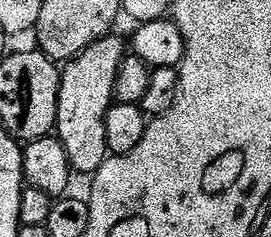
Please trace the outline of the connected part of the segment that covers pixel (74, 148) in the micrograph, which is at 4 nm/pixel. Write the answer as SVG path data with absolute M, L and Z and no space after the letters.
M116 36L103 37L86 47L86 51L63 66L60 75L60 102L54 133L66 147L66 155L77 174L95 175L110 156L106 143L106 115L114 104L118 71L126 56L125 38L123 41Z

